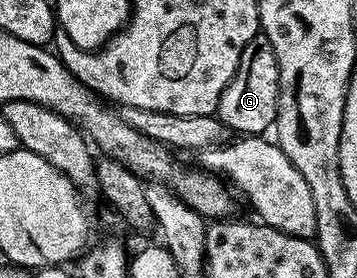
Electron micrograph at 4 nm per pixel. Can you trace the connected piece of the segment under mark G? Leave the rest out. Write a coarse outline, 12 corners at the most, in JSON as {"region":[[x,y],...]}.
{"region":[[257,33],[216,115],[229,132],[263,136],[280,100],[278,57]]}

